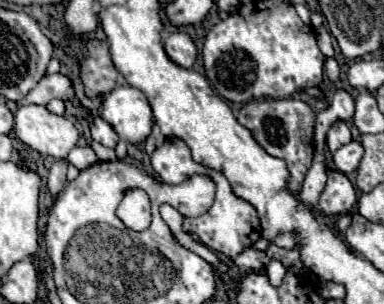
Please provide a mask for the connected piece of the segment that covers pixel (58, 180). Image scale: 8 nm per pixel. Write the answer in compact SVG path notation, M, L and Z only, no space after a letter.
M55 160L53 166L51 166L51 172L49 172L49 180L47 180L47 186L49 186L49 192L51 196L55 198L67 184L67 160Z

